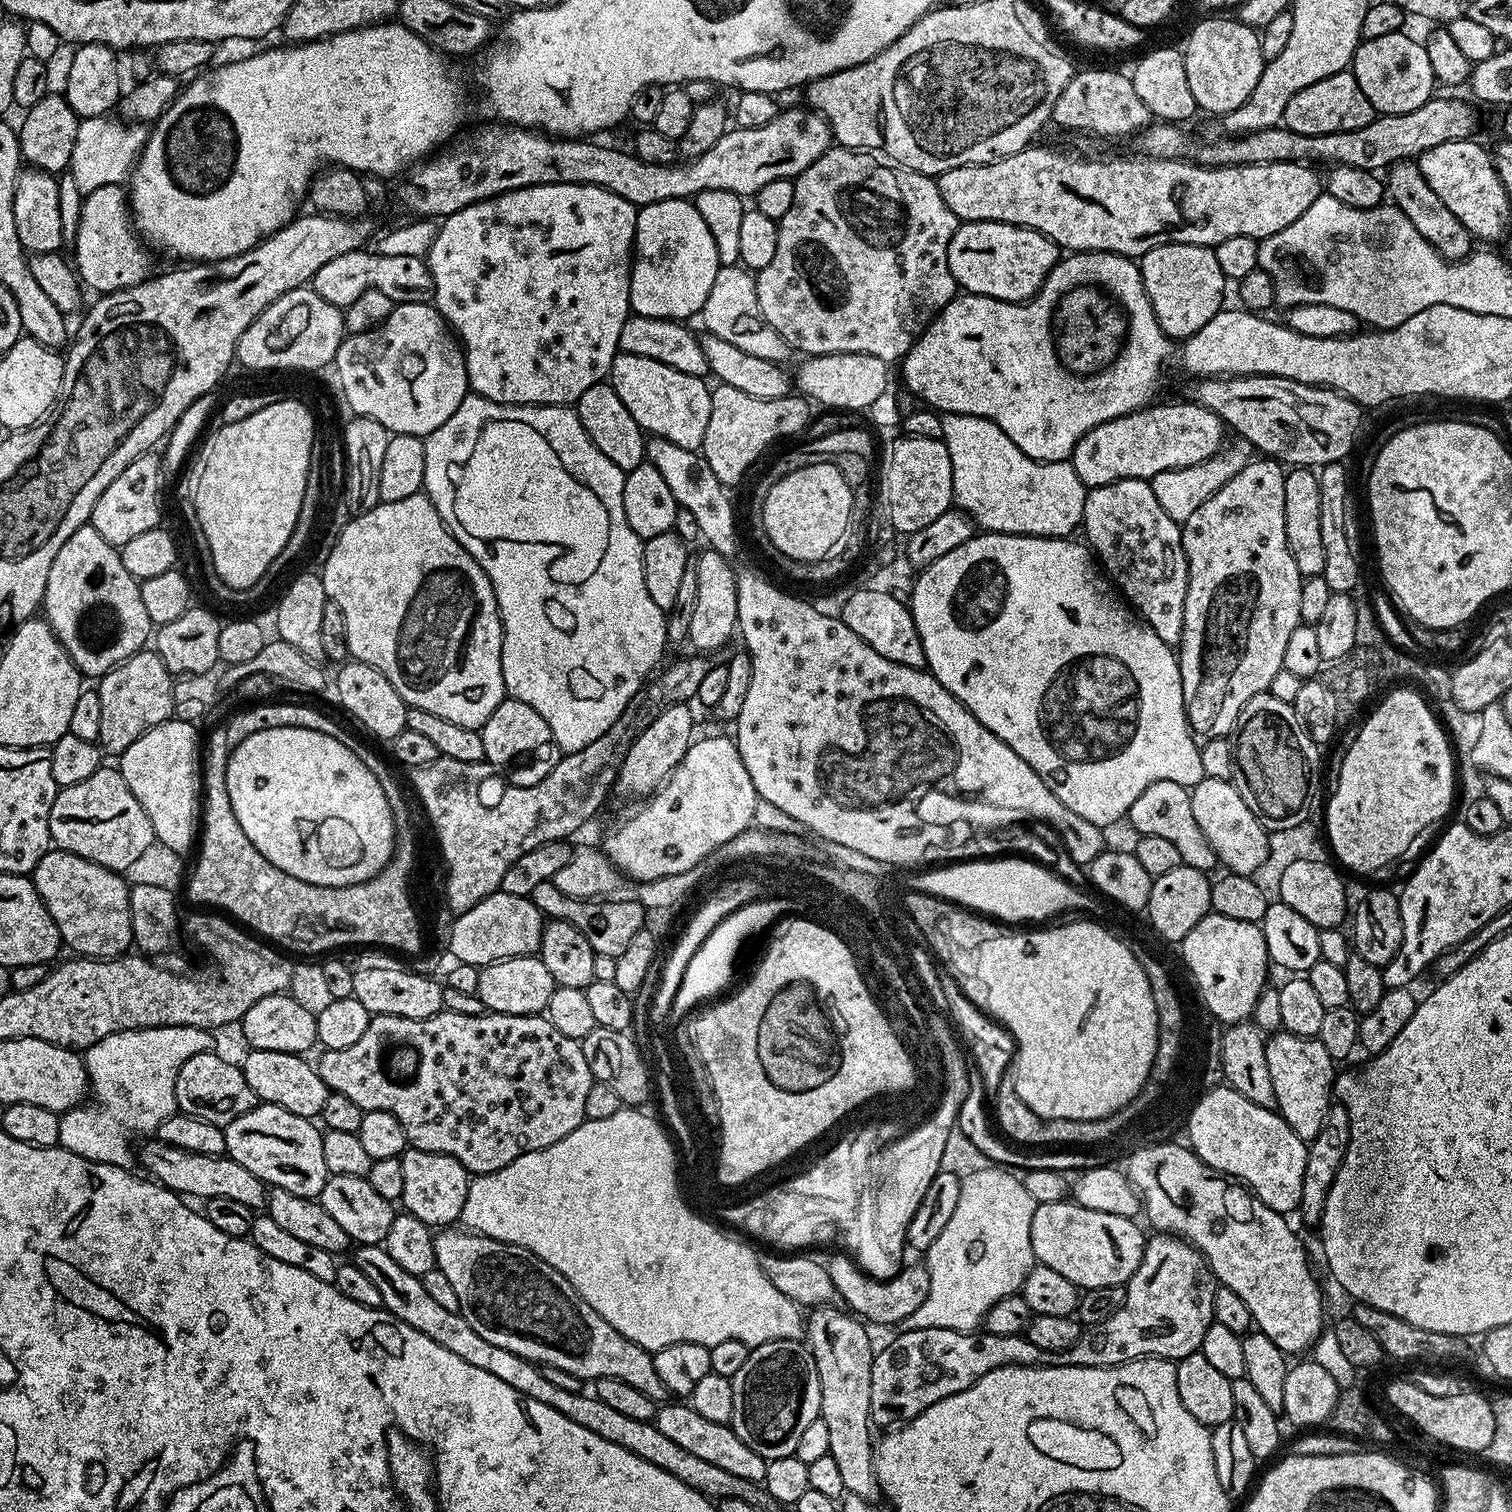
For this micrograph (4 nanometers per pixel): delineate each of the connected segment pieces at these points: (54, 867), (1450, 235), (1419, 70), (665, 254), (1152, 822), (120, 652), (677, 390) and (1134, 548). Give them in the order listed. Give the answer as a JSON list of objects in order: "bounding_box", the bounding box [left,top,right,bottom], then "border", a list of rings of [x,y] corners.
[{"bounding_box":[30,850,133,958],"border":[[[49,850],[44,853],[43,858],[36,863],[36,869],[30,874],[30,879],[36,885],[36,893],[39,894],[41,900],[44,901],[46,910],[50,914],[50,918],[54,918],[54,922],[60,931],[60,939],[65,945],[68,944],[73,948],[73,953],[79,954],[84,958],[111,958],[114,956],[123,956],[133,947],[132,943],[132,919],[130,918],[130,898],[128,897],[128,890],[130,887],[129,881],[124,881],[125,877],[119,872],[114,872],[110,868],[103,868],[101,864],[90,862],[81,856],[75,856],[73,852],[62,852],[59,850]]]},{"bounding_box":[1386,162,1474,258],"border":[[[1397,162],[1391,165],[1389,176],[1386,176],[1386,192],[1389,197],[1393,196],[1395,207],[1410,218],[1414,230],[1424,240],[1429,240],[1432,247],[1445,258],[1464,258],[1469,255],[1468,243],[1474,240],[1466,225],[1430,190],[1426,178],[1420,172],[1420,165],[1416,162]]]},{"bounding_box":[1350,31,1434,116],"border":[[[1398,31],[1382,38],[1365,39],[1352,58],[1350,71],[1364,97],[1380,114],[1397,116],[1410,110],[1418,110],[1418,106],[1422,106],[1434,96],[1434,77],[1425,45],[1420,40],[1411,40],[1404,35],[1403,31]]]},{"bounding_box":[628,199,721,322],"border":[[[687,199],[663,200],[657,204],[650,204],[647,205],[646,212],[648,212],[648,240],[640,238],[635,241],[634,263],[630,268],[630,287],[628,290],[628,299],[630,301],[631,311],[638,316],[655,316],[658,320],[674,320],[677,322],[687,321],[687,316],[692,316],[695,312],[697,315],[697,313],[703,309],[706,298],[714,286],[714,278],[716,277],[718,269],[721,267],[721,262],[718,258],[718,250],[716,249],[716,243],[710,234],[710,230],[706,226],[706,222],[702,218],[702,214],[698,214],[695,203],[689,202]]]},{"bounding_box":[1127,780,1218,870],"border":[[[1159,780],[1151,784],[1137,800],[1128,807],[1127,823],[1137,828],[1140,836],[1157,836],[1166,838],[1166,842],[1174,842],[1181,861],[1187,867],[1209,870],[1217,867],[1218,861],[1215,852],[1200,833],[1200,827],[1194,822],[1192,813],[1192,798],[1189,789],[1183,788],[1169,780]]]},{"bounding_box":[42,526,154,677],"border":[[[91,526],[79,528],[58,550],[48,571],[42,612],[45,612],[43,615],[48,625],[52,627],[52,633],[60,639],[60,645],[68,651],[68,657],[75,664],[76,671],[85,677],[105,676],[141,651],[147,645],[144,644],[147,640],[149,643],[154,632],[152,619],[146,614],[146,606],[142,606],[138,580],[123,565],[121,553],[113,545],[107,544],[102,534],[98,534],[98,530]]]},{"bounding_box":[610,355,712,450],"border":[[[617,355],[610,369],[611,387],[645,433],[693,450],[703,445],[710,418],[712,393],[704,382],[645,356]]]},{"bounding_box":[1082,478,1188,645],"border":[[[1129,478],[1095,489],[1084,500],[1082,532],[1083,528],[1091,551],[1106,572],[1108,567],[1107,575],[1114,584],[1116,579],[1115,587],[1123,593],[1127,603],[1143,617],[1149,628],[1154,629],[1164,644],[1179,645],[1180,635],[1184,632],[1188,560],[1183,554],[1178,555],[1182,544],[1181,525],[1164,513],[1153,485],[1144,478]]]}]

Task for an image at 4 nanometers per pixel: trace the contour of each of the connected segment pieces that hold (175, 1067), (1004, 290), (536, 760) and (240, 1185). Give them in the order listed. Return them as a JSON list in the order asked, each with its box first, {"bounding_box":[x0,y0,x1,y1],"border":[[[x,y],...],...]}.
[{"bounding_box":[59,1026,213,1169],"border":[[[166,1026],[139,1028],[133,1032],[115,1032],[102,1038],[102,1042],[98,1042],[83,1053],[84,1067],[88,1069],[90,1092],[93,1097],[96,1095],[96,1104],[85,1103],[83,1106],[71,1108],[60,1116],[59,1147],[76,1152],[87,1160],[131,1169],[134,1164],[132,1136],[147,1137],[155,1133],[156,1128],[162,1126],[162,1122],[166,1122],[166,1118],[177,1115],[178,1070],[182,1070],[184,1063],[194,1058],[194,1054],[213,1051],[212,1036],[213,1033],[206,1028]]]},{"bounding_box":[948,220,1058,302],"border":[[[977,220],[961,223],[957,227],[952,241],[948,243],[948,268],[952,271],[953,280],[965,293],[990,296],[994,300],[1024,302],[1039,293],[1048,272],[1058,263],[1056,252],[1057,245],[1041,232],[1014,224],[998,224],[995,220]]]},{"bounding_box":[480,698,562,784],"border":[[[505,698],[490,714],[485,722],[480,737],[484,743],[484,760],[496,768],[504,768],[515,760],[528,759],[528,784],[537,784],[547,778],[554,766],[561,760],[562,751],[556,745],[557,737],[550,726],[529,704],[515,698]]]},{"bounding_box":[138,1138,268,1210],"border":[[[148,1138],[138,1148],[138,1164],[145,1168],[149,1177],[155,1178],[165,1188],[172,1189],[181,1197],[201,1196],[201,1201],[210,1198],[234,1198],[234,1202],[242,1202],[242,1206],[250,1206],[253,1210],[265,1207],[268,1188],[246,1166],[234,1162],[227,1154],[211,1156],[201,1152],[187,1152],[178,1146],[170,1146],[159,1138]]]}]

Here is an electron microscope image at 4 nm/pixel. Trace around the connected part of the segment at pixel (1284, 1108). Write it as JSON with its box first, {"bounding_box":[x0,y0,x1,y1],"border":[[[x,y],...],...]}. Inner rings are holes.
{"bounding_box":[1265,1030,1332,1142],"border":[[[1283,1030],[1277,1031],[1265,1043],[1266,1066],[1270,1066],[1270,1078],[1274,1082],[1276,1108],[1281,1118],[1306,1142],[1311,1142],[1324,1126],[1332,1097],[1332,1055],[1322,1046],[1319,1038],[1295,1036]]]}

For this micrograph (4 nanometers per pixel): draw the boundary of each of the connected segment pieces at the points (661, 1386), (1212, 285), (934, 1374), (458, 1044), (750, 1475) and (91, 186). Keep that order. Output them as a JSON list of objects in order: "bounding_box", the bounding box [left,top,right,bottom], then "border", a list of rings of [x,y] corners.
[{"bounding_box":[435,1226,669,1402],"border":[[[460,1226],[441,1227],[435,1237],[436,1267],[446,1274],[450,1286],[454,1286],[454,1294],[458,1294],[459,1313],[466,1318],[474,1334],[482,1334],[486,1342],[494,1342],[494,1346],[502,1346],[502,1350],[510,1350],[510,1354],[518,1354],[537,1366],[557,1367],[583,1382],[618,1378],[626,1382],[626,1386],[634,1386],[634,1390],[646,1394],[646,1398],[657,1402],[669,1399],[666,1382],[662,1382],[662,1378],[658,1378],[658,1370],[654,1370],[653,1353],[614,1330],[602,1314],[594,1311],[576,1293],[572,1283],[561,1272],[554,1270],[554,1266],[538,1258],[529,1248],[507,1244]]]},{"bounding_box":[1139,244,1226,338],"border":[[[1160,244],[1139,257],[1140,279],[1144,282],[1144,292],[1152,304],[1152,312],[1159,321],[1166,336],[1187,338],[1206,326],[1221,311],[1220,299],[1224,296],[1226,277],[1218,266],[1218,258],[1211,247],[1202,244]]]},{"bounding_box":[870,1234,1218,1430],"border":[[[1152,1234],[1147,1237],[1142,1262],[1138,1270],[1128,1279],[1125,1301],[1116,1313],[1110,1314],[1101,1324],[1095,1324],[1081,1331],[1078,1342],[1065,1352],[1048,1352],[1034,1346],[1027,1335],[1003,1336],[987,1330],[959,1332],[953,1328],[909,1327],[909,1332],[896,1336],[884,1349],[872,1358],[870,1374],[871,1423],[880,1430],[892,1430],[895,1424],[903,1425],[916,1416],[921,1416],[934,1402],[942,1402],[970,1386],[976,1385],[982,1377],[998,1368],[1021,1366],[1075,1366],[1077,1368],[1113,1368],[1115,1364],[1125,1364],[1127,1360],[1159,1358],[1179,1362],[1190,1354],[1201,1351],[1206,1338],[1206,1330],[1214,1322],[1214,1298],[1218,1287],[1211,1275],[1200,1276],[1202,1257],[1187,1240],[1171,1234]]]},{"bounding_box":[314,1010,594,1174],"border":[[[441,1010],[438,1015],[425,1020],[373,1015],[368,1021],[366,1031],[362,1033],[362,1038],[358,1038],[358,1042],[354,1042],[354,1046],[346,1046],[342,1050],[330,1048],[321,1053],[320,1061],[315,1061],[314,1067],[322,1078],[322,1082],[326,1082],[329,1090],[338,1094],[346,1094],[346,1098],[350,1098],[350,1102],[355,1102],[365,1112],[386,1110],[386,1114],[394,1114],[394,1118],[398,1118],[398,1122],[402,1122],[402,1130],[406,1130],[406,1138],[411,1147],[434,1154],[452,1156],[458,1162],[462,1162],[462,1166],[470,1174],[502,1170],[502,1166],[514,1162],[514,1158],[527,1152],[541,1152],[546,1146],[554,1146],[554,1142],[566,1138],[566,1134],[570,1134],[576,1127],[584,1123],[586,1094],[590,1094],[590,1086],[594,1082],[592,1071],[584,1057],[581,1041],[566,1038],[566,1034],[554,1030],[554,1026],[544,1014],[511,1016],[485,1010],[479,1016],[475,1016],[474,1014],[458,1014]]]},{"bounding_box":[654,1403,768,1482],"border":[[[661,1403],[657,1407],[654,1423],[658,1430],[662,1430],[662,1434],[666,1434],[666,1438],[672,1439],[677,1446],[682,1446],[682,1450],[690,1450],[690,1454],[695,1454],[697,1458],[719,1466],[730,1474],[738,1474],[738,1478],[753,1482],[763,1481],[768,1461],[762,1458],[762,1454],[754,1454],[754,1450],[750,1450],[750,1446],[746,1446],[746,1442],[742,1442],[742,1438],[738,1438],[738,1434],[734,1434],[729,1425],[709,1422],[707,1418],[702,1418],[702,1414],[698,1414],[698,1410],[694,1410],[691,1403]]]},{"bounding_box":[70,115,146,194],"border":[[[107,115],[81,119],[77,142],[74,144],[70,174],[76,180],[81,193],[87,194],[107,184],[119,185],[124,175],[133,171],[143,149],[146,132],[143,127],[119,124]]]}]

